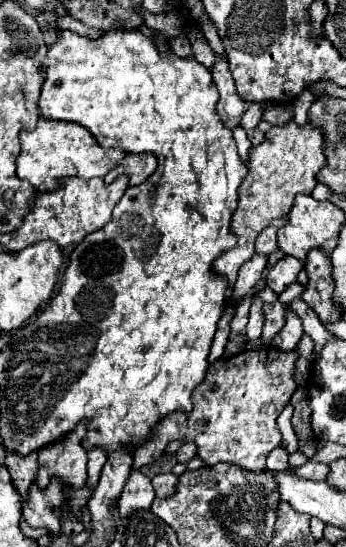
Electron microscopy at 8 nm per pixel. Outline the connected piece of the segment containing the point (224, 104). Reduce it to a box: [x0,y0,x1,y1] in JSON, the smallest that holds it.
[211,54,249,128]

